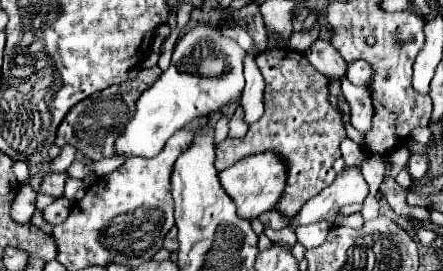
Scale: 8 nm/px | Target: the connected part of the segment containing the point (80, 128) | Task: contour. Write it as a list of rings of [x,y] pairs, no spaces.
[[[148,68],[148,70],[140,70],[138,76],[134,80],[126,80],[122,84],[110,86],[102,92],[92,94],[90,98],[78,102],[62,120],[62,124],[56,130],[56,146],[64,146],[64,144],[72,144],[80,154],[86,156],[86,160],[102,160],[102,158],[110,158],[112,156],[112,146],[118,134],[122,134],[126,122],[130,120],[130,114],[134,114],[136,110],[136,100],[140,98],[140,94],[150,88],[158,76],[160,76],[160,68]]]

